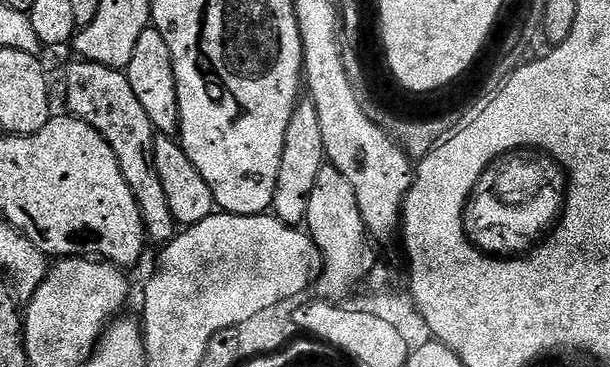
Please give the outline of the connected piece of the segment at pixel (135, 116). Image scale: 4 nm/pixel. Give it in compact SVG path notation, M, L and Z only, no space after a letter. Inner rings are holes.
M86 59L76 63L80 64L70 65L64 76L67 111L94 126L94 130L98 130L98 134L110 142L110 150L114 150L114 158L118 158L118 166L122 166L122 178L126 178L126 186L130 186L138 202L149 241L153 245L163 246L176 237L178 225L174 214L170 214L170 201L166 199L166 189L158 178L158 166L154 166L154 142L158 135L156 127L150 122L146 110L142 110L127 75L121 69L107 68Z

